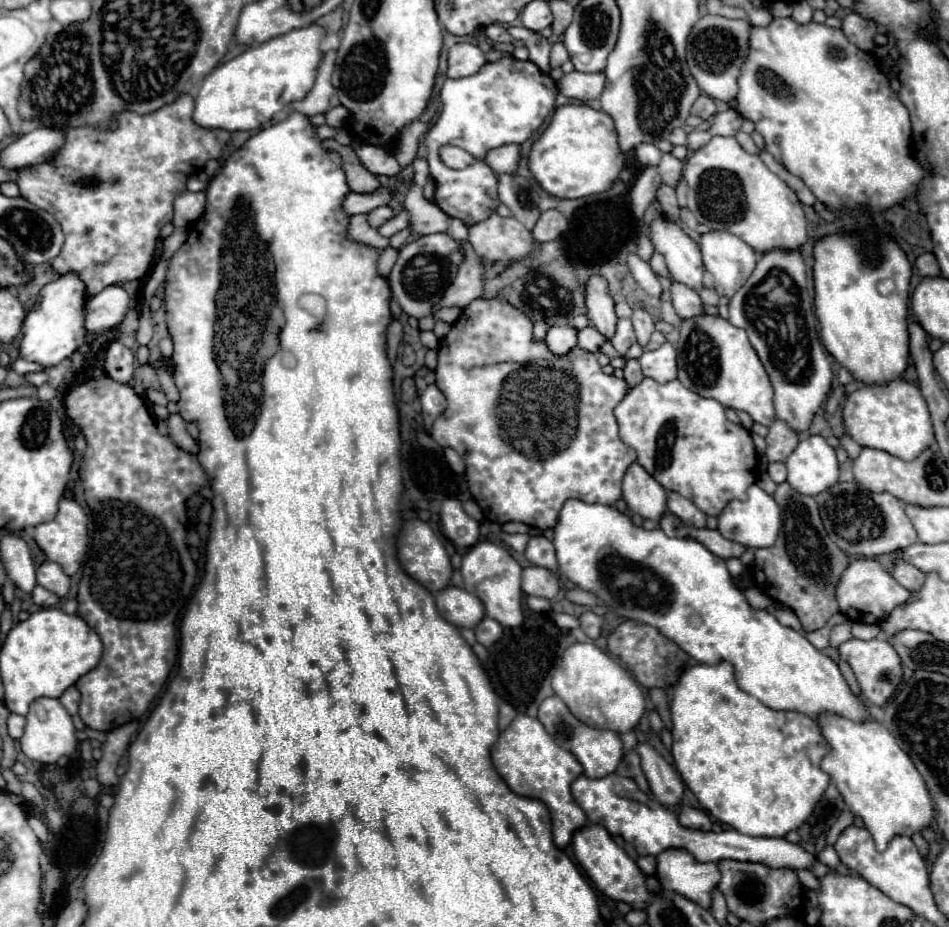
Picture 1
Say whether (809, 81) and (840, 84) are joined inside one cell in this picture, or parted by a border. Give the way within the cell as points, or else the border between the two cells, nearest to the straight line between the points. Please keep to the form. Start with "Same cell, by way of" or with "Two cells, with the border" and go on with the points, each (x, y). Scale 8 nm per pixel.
Same cell, by way of (824, 87)

